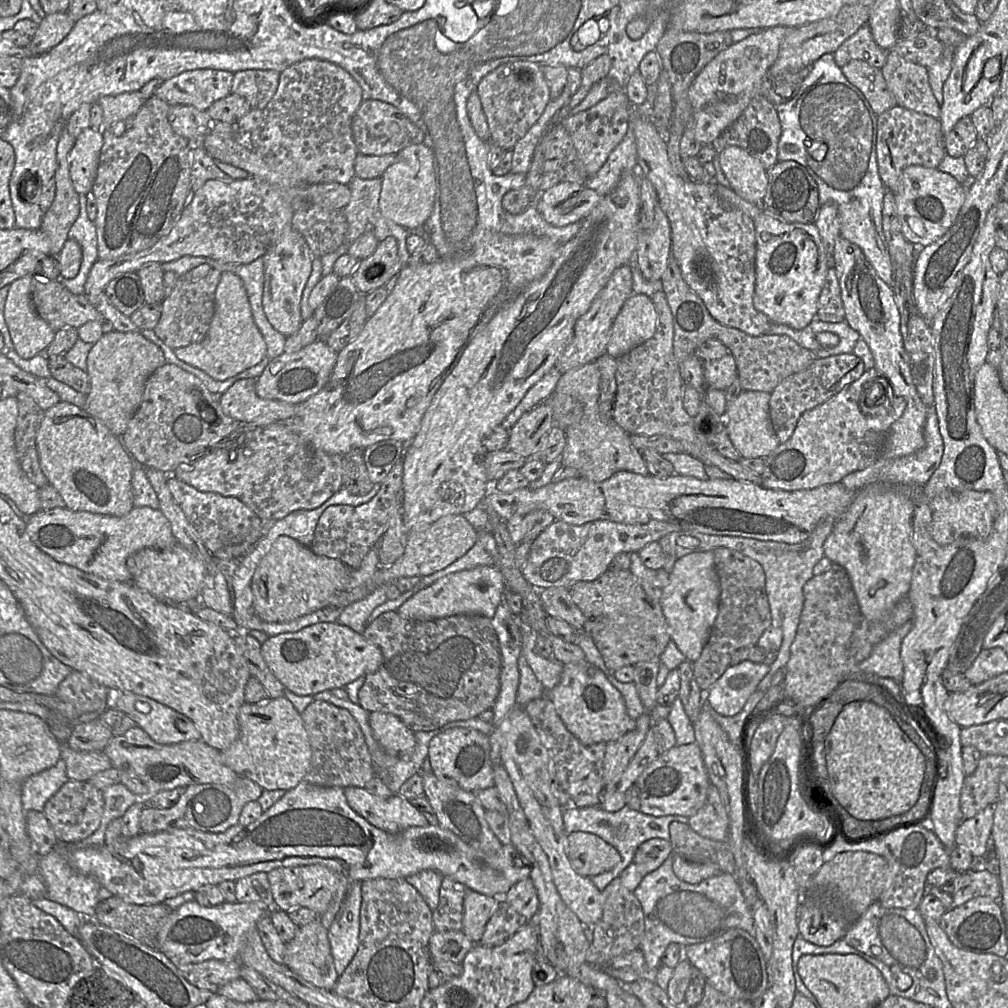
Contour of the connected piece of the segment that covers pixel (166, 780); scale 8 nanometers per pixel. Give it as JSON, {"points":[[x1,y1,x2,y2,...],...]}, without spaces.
{"points":[[138,726,128,729,119,736,114,736,103,752,111,761,112,767,119,771,119,783,140,798,193,784,230,785,239,777,223,763,221,751,207,745,204,741,162,745,153,741]]}

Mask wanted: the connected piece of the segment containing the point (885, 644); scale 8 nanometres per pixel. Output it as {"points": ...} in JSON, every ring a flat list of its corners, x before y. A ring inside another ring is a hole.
{"points":[[910,619,878,643,870,656,859,663,857,671,870,672,890,678,901,685,903,678,903,663,900,658,901,645,912,625,913,620]]}

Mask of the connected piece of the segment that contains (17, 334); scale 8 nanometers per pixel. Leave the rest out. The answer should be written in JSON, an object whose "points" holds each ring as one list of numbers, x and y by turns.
{"points":[[33,275,13,281,4,306,12,348,24,359,44,354,55,336,55,331,35,310,31,297,32,283]]}

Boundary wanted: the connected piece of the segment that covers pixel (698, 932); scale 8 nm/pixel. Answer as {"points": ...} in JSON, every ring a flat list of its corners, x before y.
{"points":[[673,855,669,856,656,870,644,875,639,885,633,891,634,896,641,904,644,915,649,919,644,920,644,932,638,949,642,952,646,970,640,975,666,990,673,976,674,968,661,964,663,954,669,944,676,943,685,947,691,944,699,944,710,941,729,929,739,928,753,935,754,918,748,907,744,895,738,885,737,878,733,874,720,873,703,880,697,884,690,884,677,878,672,869]]}

